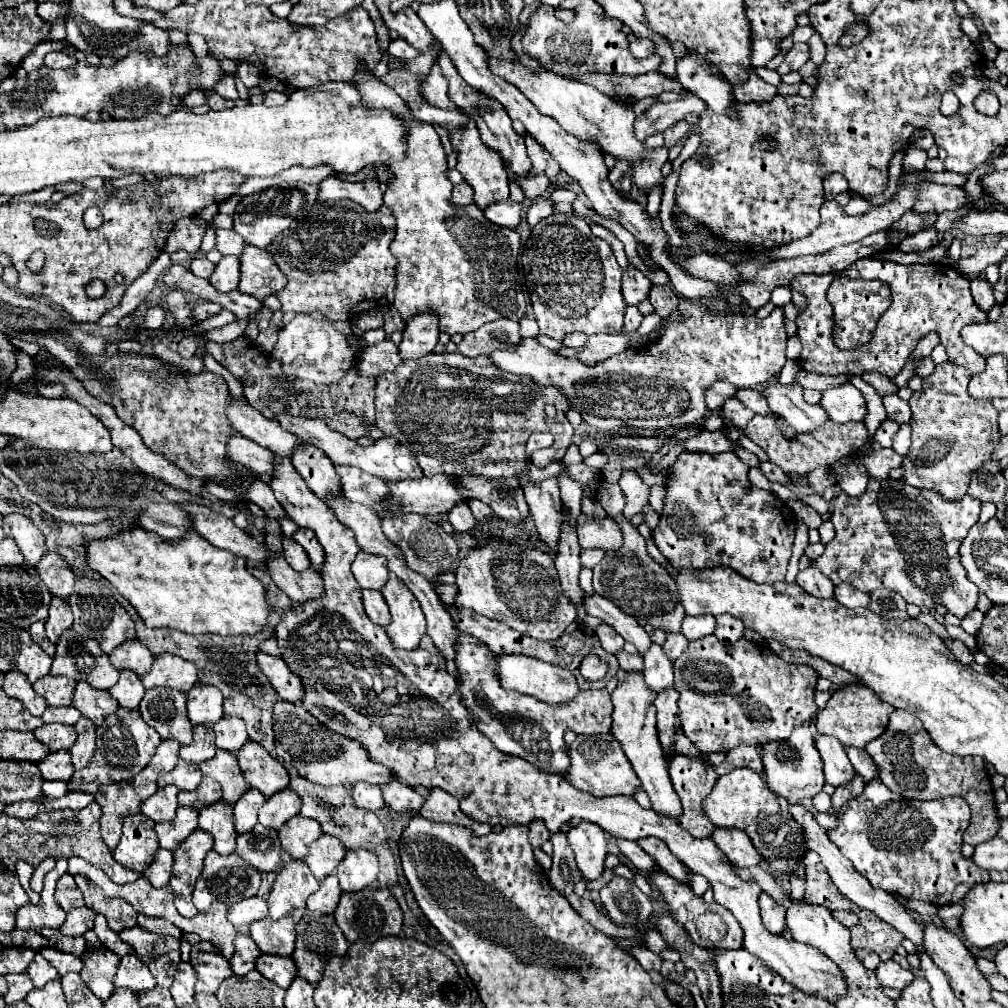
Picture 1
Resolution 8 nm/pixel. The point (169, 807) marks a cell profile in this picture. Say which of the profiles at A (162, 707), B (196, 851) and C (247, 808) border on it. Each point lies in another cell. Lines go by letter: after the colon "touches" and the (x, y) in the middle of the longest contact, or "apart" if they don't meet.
A: apart
B: apart
C: apart

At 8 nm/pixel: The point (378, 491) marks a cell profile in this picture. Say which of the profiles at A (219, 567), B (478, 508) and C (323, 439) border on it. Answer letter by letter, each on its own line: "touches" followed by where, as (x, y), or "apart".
A: apart
B: apart
C: touches (362, 470)

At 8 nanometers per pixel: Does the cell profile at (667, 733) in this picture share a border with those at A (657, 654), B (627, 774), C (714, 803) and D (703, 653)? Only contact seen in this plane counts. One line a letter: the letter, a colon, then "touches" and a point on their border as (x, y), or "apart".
A: touches (665, 688)
B: apart
C: apart
D: touches (678, 699)

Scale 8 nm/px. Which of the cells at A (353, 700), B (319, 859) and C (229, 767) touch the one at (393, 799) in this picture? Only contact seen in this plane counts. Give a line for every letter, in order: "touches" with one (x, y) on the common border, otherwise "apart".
A: touches (404, 782)
B: apart
C: apart

